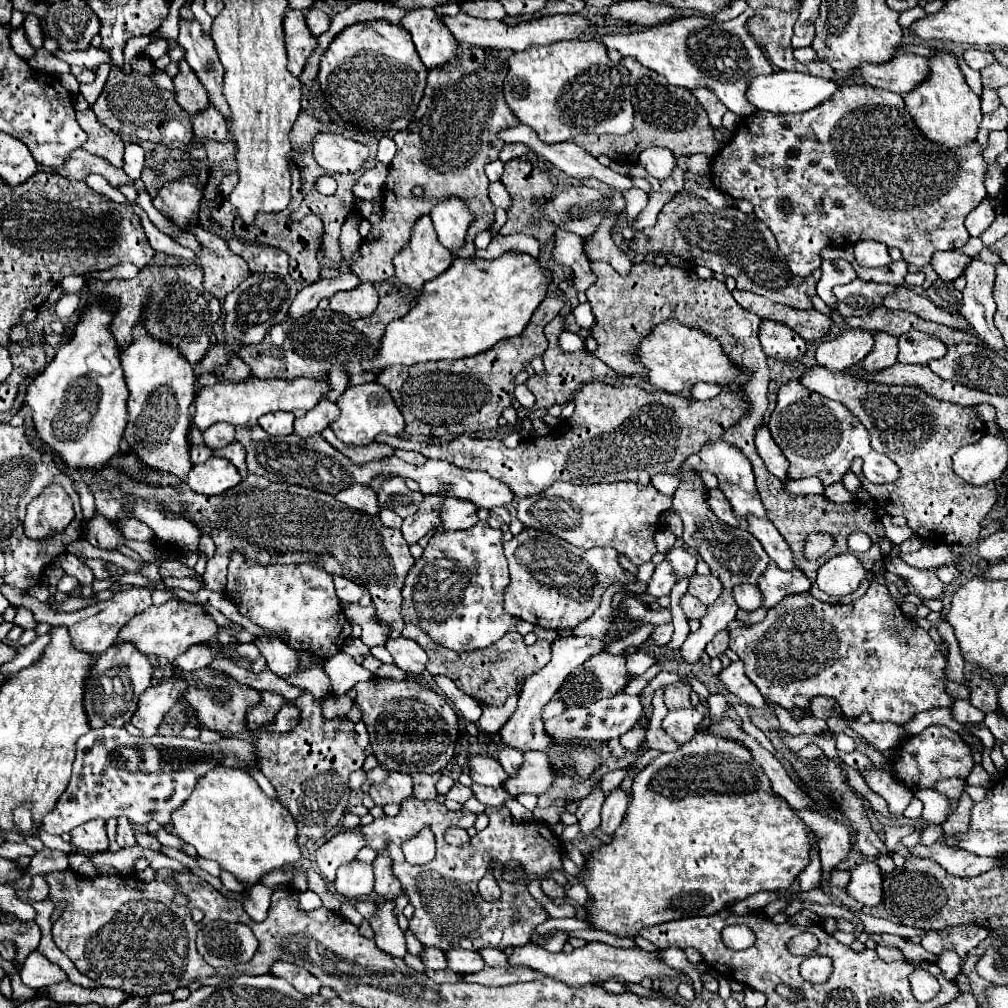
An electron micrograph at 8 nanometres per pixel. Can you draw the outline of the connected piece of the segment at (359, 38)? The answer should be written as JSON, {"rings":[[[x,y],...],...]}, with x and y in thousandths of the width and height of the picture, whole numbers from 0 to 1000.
{"rings":[[[384,20],[358,22],[342,28],[318,56],[314,71],[324,103],[352,129],[364,133],[392,133],[406,125],[420,97],[424,67],[418,63],[402,28]]]}

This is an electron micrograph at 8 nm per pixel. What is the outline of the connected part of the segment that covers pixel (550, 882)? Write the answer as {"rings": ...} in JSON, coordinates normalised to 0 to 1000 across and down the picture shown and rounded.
{"rings":[[[537,871],[537,883],[539,883],[547,893],[561,891],[561,887],[563,887],[563,881],[561,881],[561,879],[555,879],[549,871]]]}

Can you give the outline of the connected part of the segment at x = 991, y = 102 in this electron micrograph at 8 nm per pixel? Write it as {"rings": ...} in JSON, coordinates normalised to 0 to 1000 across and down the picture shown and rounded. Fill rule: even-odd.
{"rings":[[[977,87],[973,93],[973,111],[975,113],[983,113],[991,107],[991,99],[989,99],[989,91]]]}

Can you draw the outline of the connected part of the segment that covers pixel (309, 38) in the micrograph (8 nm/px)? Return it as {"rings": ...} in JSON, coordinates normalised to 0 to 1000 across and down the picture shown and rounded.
{"rings":[[[285,10],[281,14],[283,30],[283,48],[285,48],[285,69],[295,75],[301,71],[305,56],[313,48],[313,36],[303,28],[303,18],[299,10]]]}

